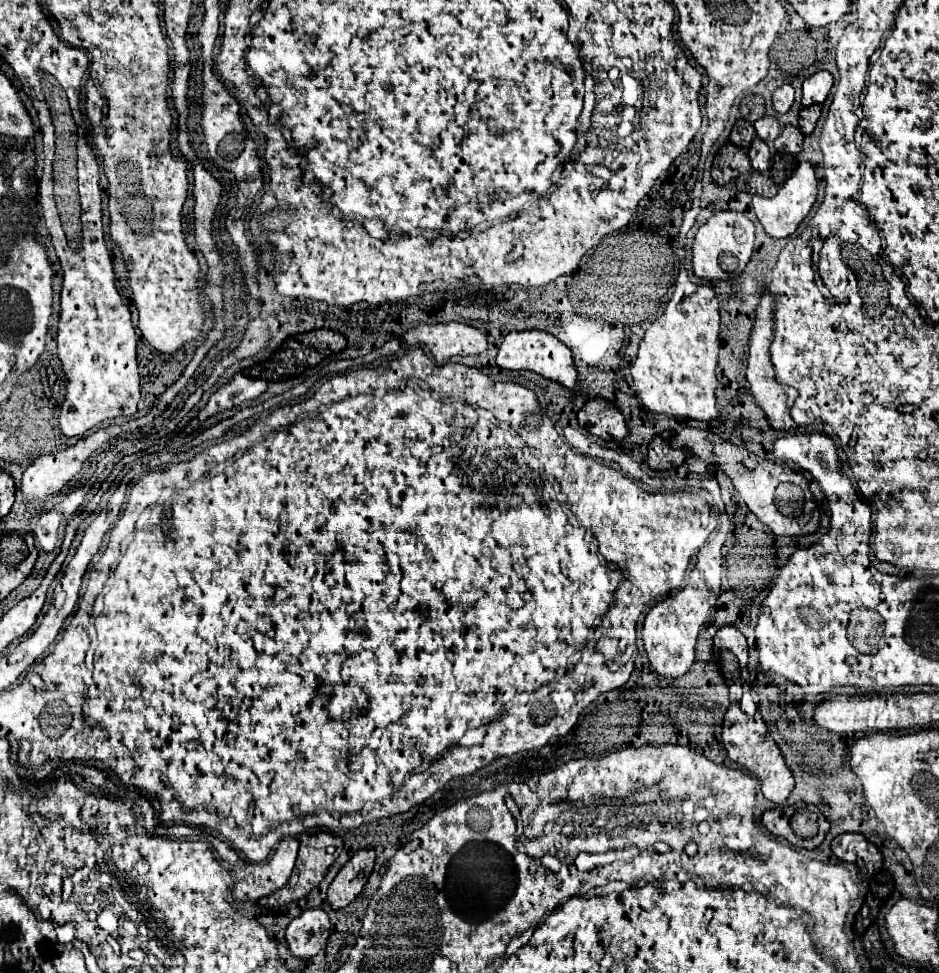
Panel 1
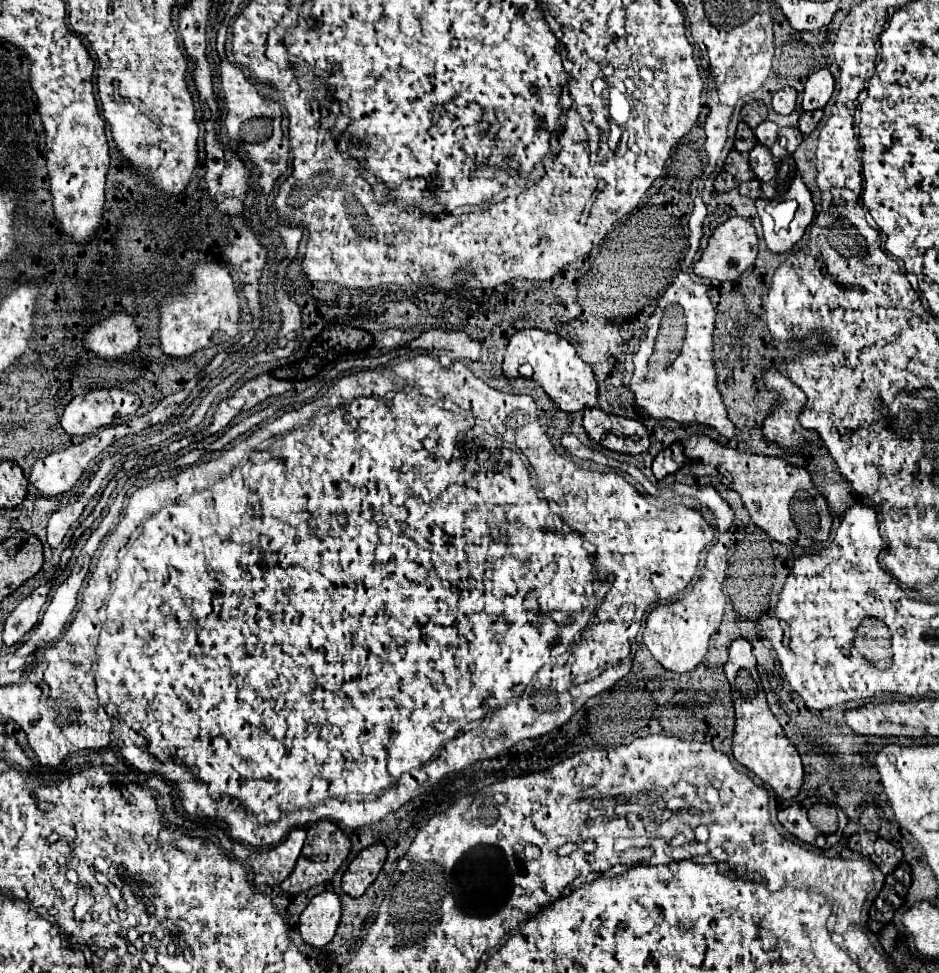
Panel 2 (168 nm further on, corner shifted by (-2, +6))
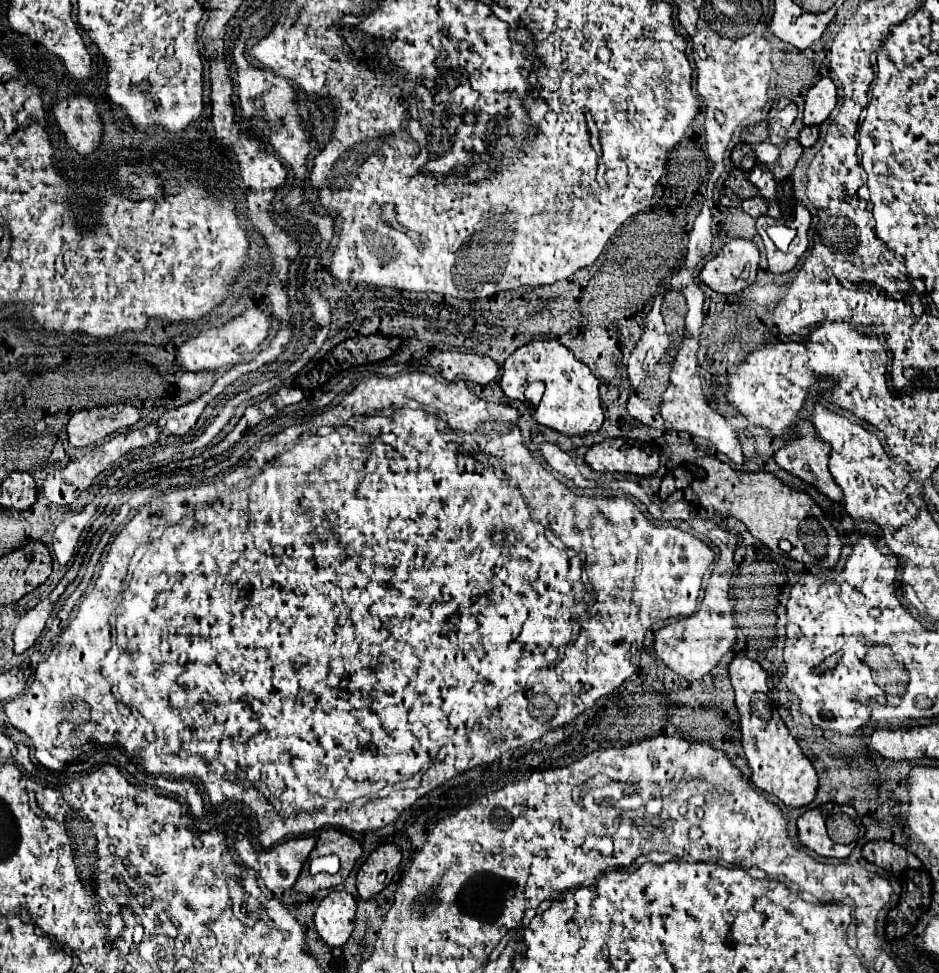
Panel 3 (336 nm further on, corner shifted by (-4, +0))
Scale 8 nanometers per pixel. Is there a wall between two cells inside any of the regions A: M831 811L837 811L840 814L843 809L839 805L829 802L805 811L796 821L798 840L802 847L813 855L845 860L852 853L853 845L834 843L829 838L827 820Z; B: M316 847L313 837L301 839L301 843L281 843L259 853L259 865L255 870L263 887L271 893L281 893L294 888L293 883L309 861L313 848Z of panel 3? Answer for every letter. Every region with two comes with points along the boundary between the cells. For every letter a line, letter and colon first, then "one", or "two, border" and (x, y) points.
A: one
B: one

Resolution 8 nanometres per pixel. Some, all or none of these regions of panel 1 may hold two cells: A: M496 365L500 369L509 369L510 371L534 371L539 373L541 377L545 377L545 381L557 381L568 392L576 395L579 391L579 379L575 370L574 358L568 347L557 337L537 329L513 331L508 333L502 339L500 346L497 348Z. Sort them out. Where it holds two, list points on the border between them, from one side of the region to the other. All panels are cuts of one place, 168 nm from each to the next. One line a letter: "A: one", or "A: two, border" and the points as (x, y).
A: one

